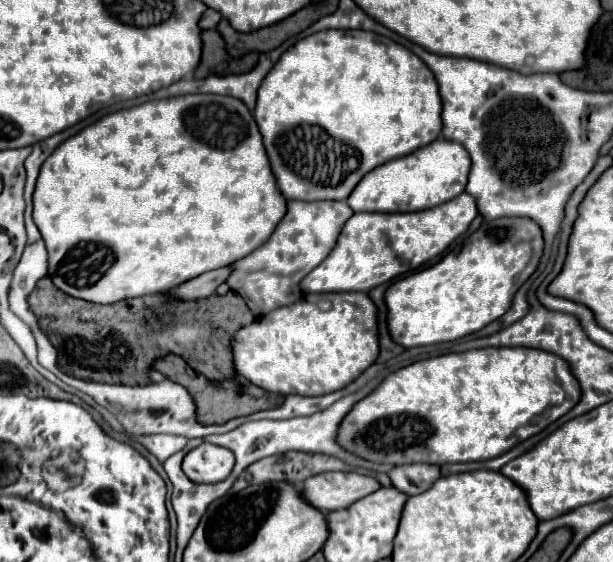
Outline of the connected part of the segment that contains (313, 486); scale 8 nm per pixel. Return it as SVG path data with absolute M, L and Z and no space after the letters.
M328 471L302 483L302 493L314 507L330 513L356 503L358 499L378 491L380 487L382 485L368 475Z

